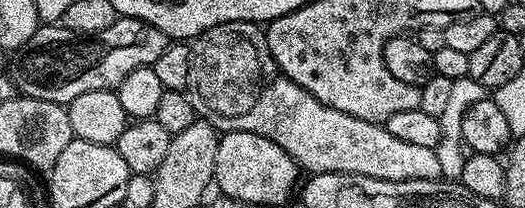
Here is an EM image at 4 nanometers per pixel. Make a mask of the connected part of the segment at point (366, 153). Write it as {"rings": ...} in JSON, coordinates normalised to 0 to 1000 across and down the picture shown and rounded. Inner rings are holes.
{"rings":[[[480,101],[419,111],[368,183],[352,442],[383,577],[423,639],[480,630],[488,649],[503,649],[503,668],[518,668],[518,688],[541,707],[560,779],[590,841],[676,832],[741,870],[830,870],[842,851],[829,721],[754,668],[754,649],[735,625],[733,596],[678,572],[611,505],[600,466],[587,457],[587,438],[550,389],[531,341],[526,284],[518,284],[518,245],[510,245],[505,135]]]}

